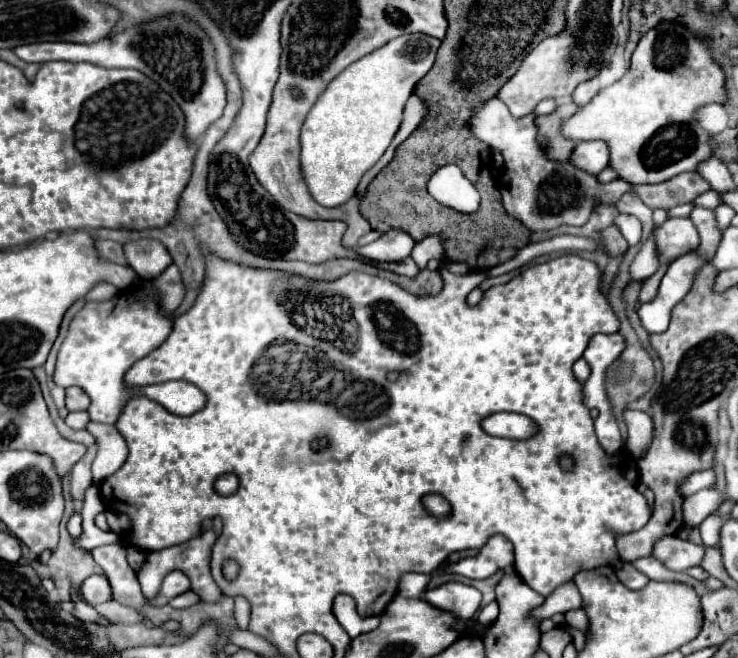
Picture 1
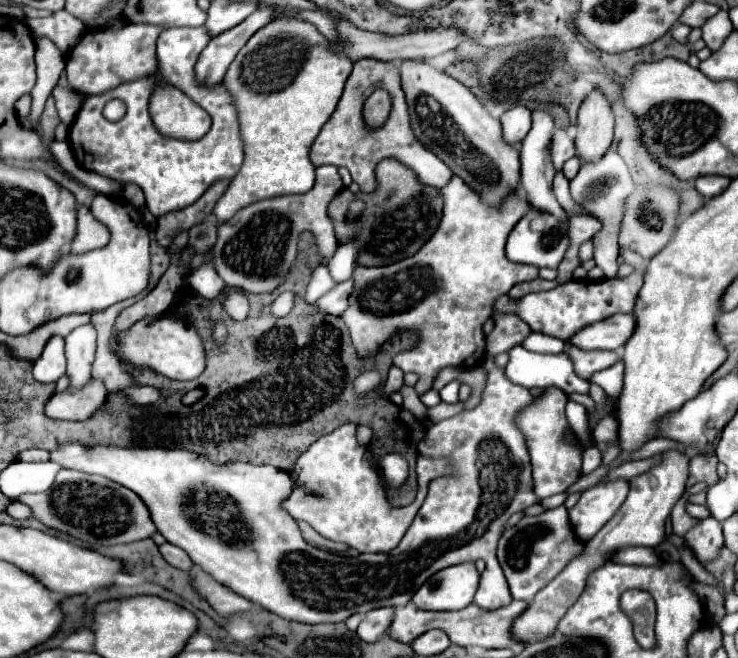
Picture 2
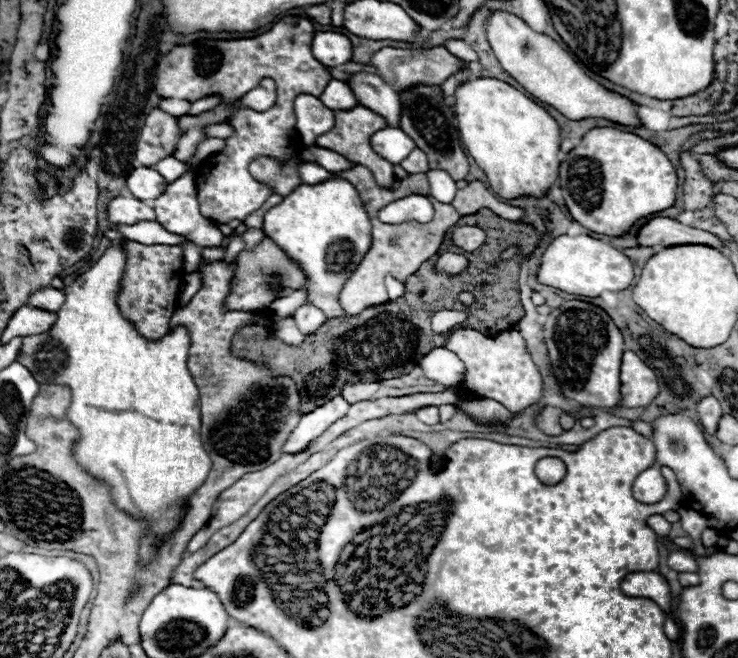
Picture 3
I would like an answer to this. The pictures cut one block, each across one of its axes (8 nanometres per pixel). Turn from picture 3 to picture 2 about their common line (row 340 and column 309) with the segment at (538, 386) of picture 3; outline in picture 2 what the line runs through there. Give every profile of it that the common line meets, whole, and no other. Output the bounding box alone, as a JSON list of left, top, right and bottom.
[282,424,454,552]

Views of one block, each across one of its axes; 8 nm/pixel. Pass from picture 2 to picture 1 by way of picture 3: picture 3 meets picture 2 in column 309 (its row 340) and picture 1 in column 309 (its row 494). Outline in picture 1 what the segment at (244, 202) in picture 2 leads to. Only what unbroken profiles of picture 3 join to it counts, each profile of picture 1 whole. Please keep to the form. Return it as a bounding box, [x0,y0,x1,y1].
[300,34,440,206]

